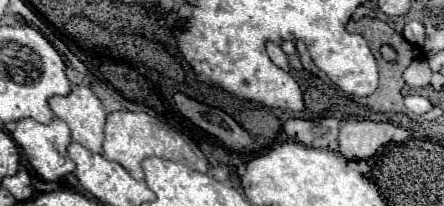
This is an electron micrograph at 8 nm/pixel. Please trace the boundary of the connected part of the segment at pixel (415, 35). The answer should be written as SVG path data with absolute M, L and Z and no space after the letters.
M409 21L405 25L403 35L405 35L405 39L409 39L409 43L413 43L415 47L421 47L425 41L425 27L419 21Z

